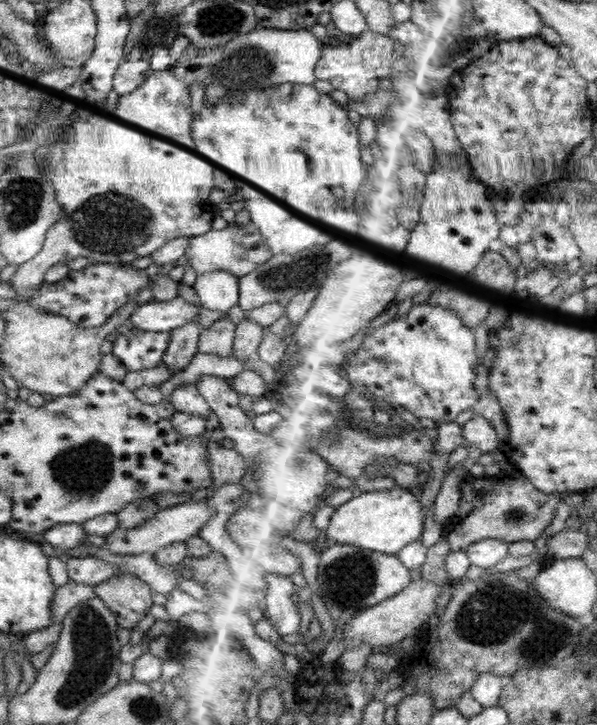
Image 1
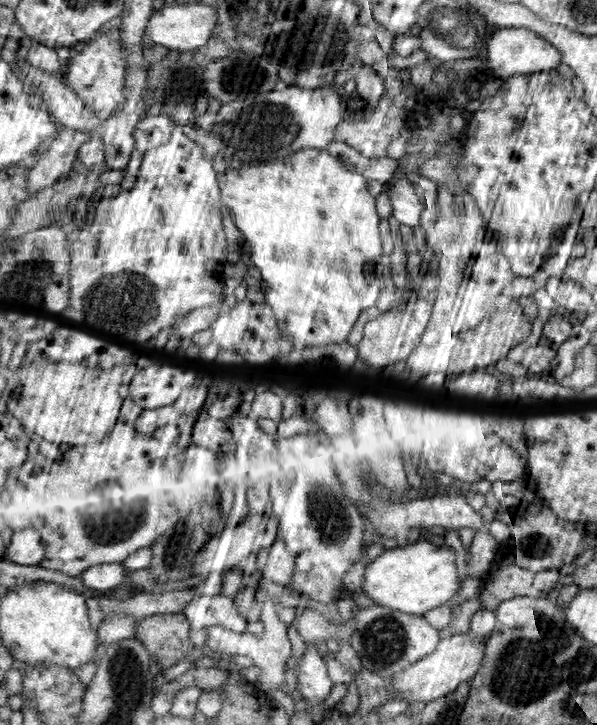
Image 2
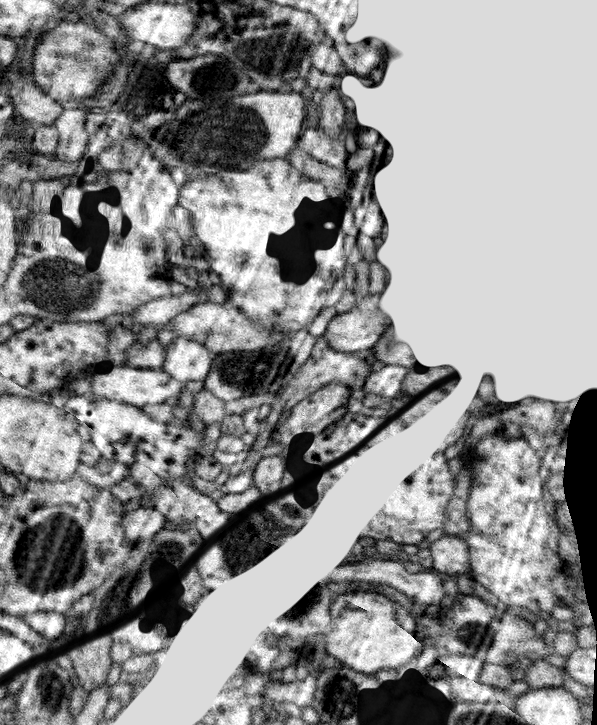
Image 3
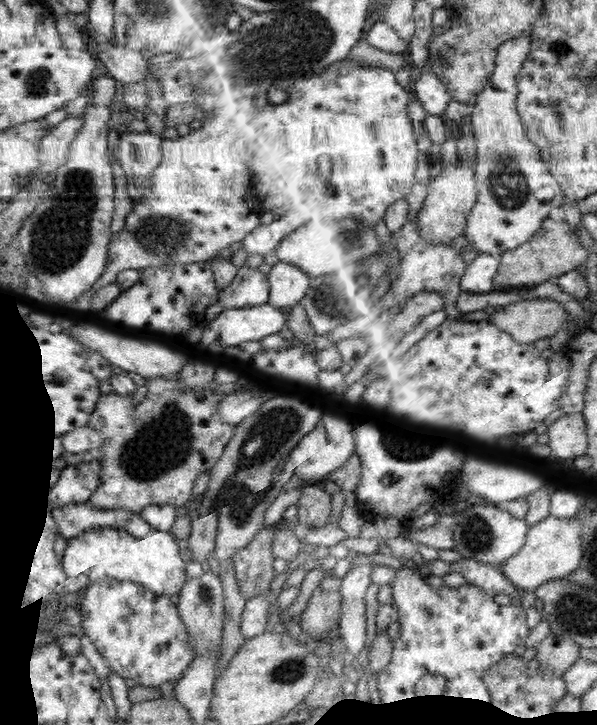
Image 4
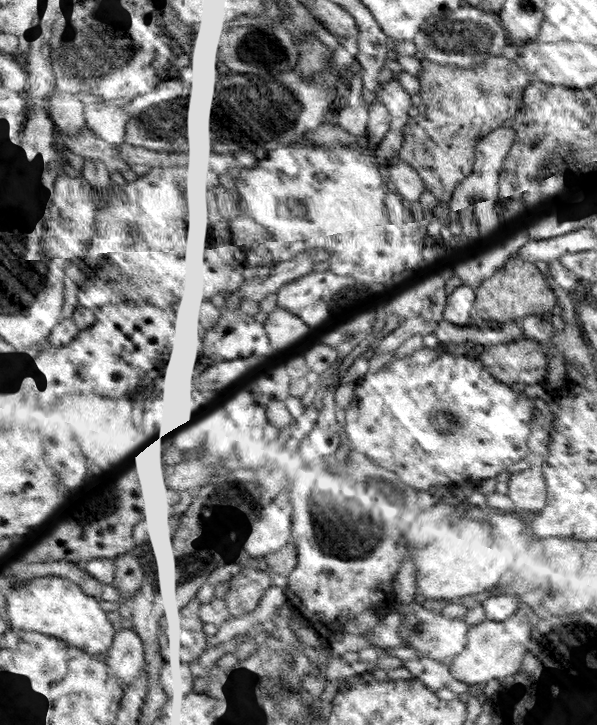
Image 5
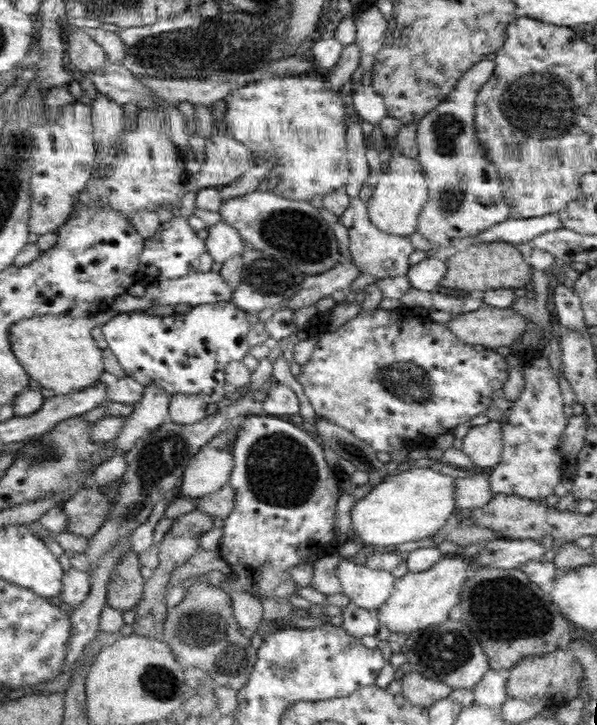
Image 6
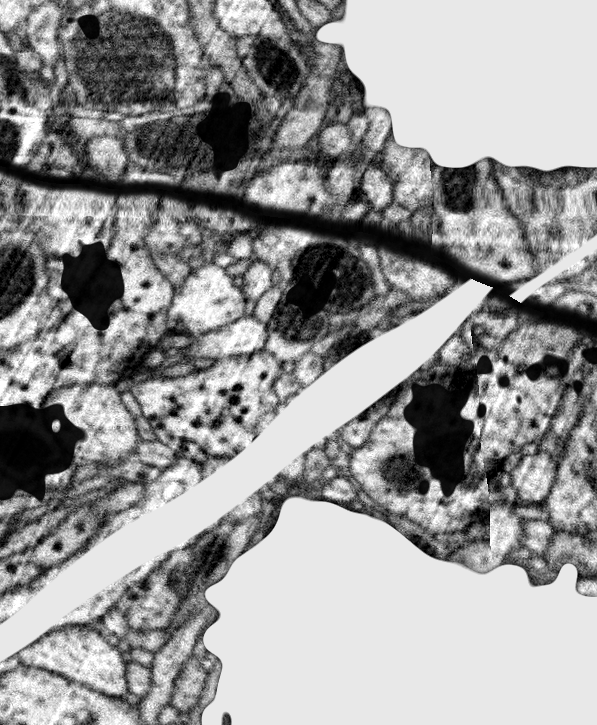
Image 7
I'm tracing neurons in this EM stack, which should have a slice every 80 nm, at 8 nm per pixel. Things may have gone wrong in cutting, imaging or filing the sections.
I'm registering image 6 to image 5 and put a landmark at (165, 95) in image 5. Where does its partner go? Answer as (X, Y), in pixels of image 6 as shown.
(174, 24)

